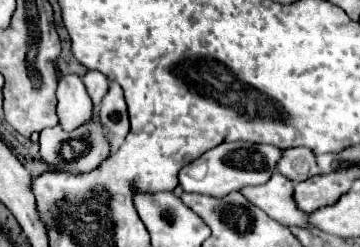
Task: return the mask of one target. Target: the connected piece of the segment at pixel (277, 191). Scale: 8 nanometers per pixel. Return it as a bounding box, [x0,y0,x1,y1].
[242,172,309,227]

